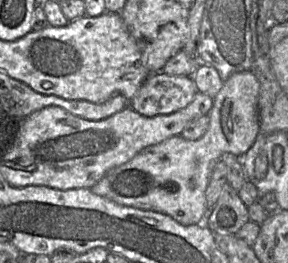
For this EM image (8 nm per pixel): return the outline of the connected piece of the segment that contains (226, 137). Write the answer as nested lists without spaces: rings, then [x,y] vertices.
[[[251,71],[233,73],[213,99],[213,106],[208,114],[209,127],[200,139],[191,141],[178,135],[148,146],[127,163],[105,174],[90,188],[91,191],[120,205],[166,214],[185,226],[194,224],[203,226],[208,211],[205,192],[214,166],[224,153],[236,156],[246,153],[259,132],[258,96],[259,82]]]

